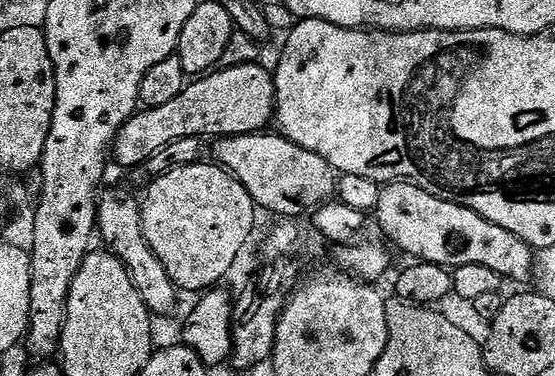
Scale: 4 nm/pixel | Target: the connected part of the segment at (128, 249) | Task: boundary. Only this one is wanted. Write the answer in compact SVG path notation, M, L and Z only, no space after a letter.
M106 193L99 198L96 210L99 240L101 237L108 244L105 245L107 252L114 254L124 264L138 295L142 295L142 303L146 303L149 313L160 318L174 312L178 290L170 275L166 275L166 267L162 267L162 259L158 259L150 243L146 243L146 235L142 231L141 202L137 198L135 201L128 193Z

